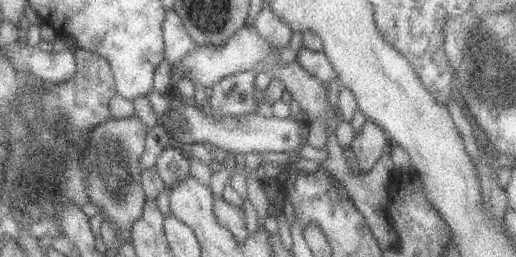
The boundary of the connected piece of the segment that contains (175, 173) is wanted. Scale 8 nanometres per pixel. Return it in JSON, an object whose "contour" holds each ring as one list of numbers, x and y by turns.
{"contour":[[172,142,158,154,154,164,156,175,166,187,188,178,189,168,190,163,185,149]]}

